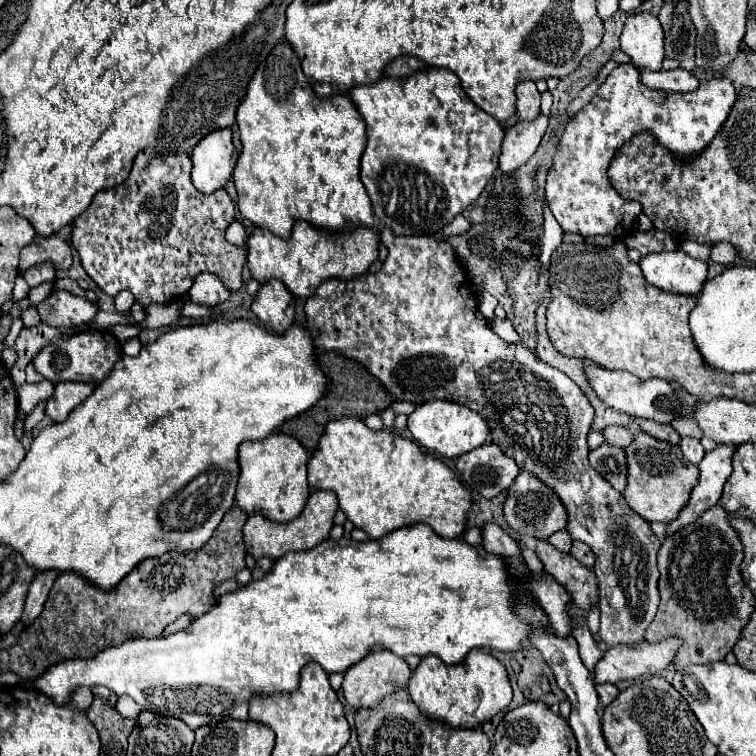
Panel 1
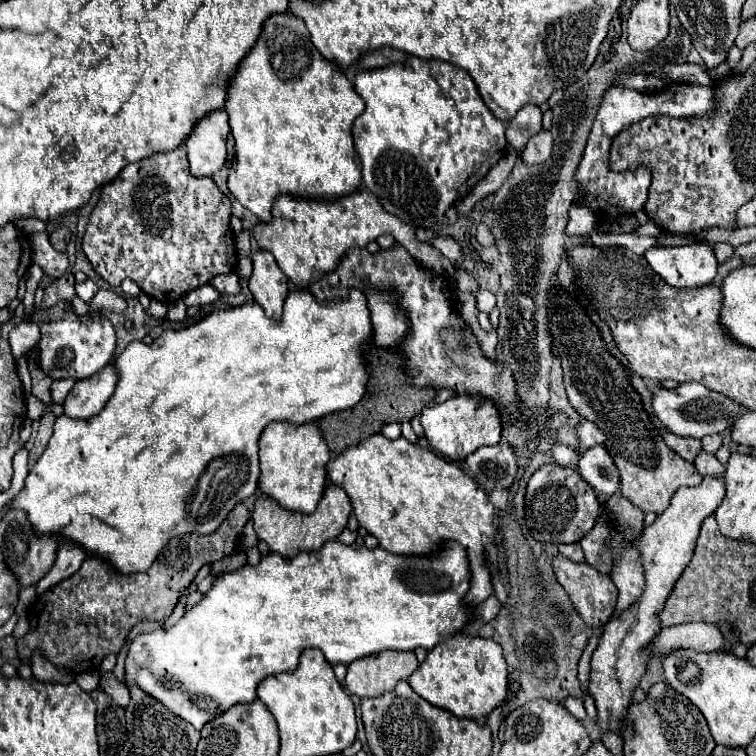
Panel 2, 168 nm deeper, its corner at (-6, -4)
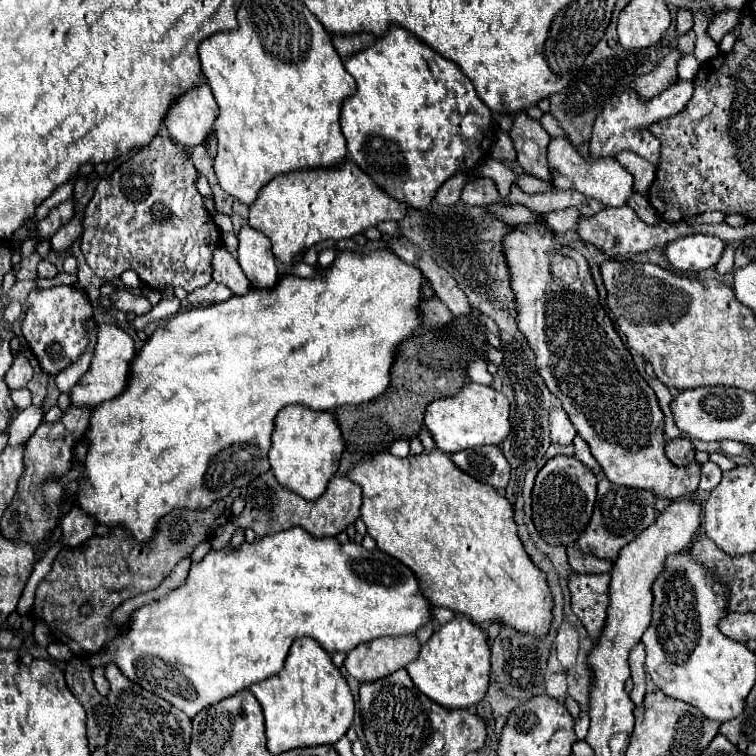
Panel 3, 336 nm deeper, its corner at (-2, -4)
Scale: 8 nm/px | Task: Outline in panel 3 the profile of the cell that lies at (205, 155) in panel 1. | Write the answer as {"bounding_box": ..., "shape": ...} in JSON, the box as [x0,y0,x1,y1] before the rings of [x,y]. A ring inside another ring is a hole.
{"bounding_box":[165,84,219,148],"shape":[[[203,84],[185,92],[183,98],[179,98],[171,106],[165,118],[165,126],[177,144],[195,148],[199,144],[205,144],[207,136],[213,132],[217,114],[219,108],[211,94],[211,88]]]}

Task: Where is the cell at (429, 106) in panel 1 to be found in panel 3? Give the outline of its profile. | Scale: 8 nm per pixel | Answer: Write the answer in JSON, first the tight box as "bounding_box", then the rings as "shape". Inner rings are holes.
{"bounding_box":[341,28,495,210],"shape":[[[391,28],[387,36],[379,38],[371,48],[351,56],[351,60],[347,58],[345,68],[357,82],[355,96],[345,100],[341,110],[341,130],[347,140],[347,152],[351,160],[397,202],[413,210],[425,210],[435,200],[439,188],[463,168],[465,160],[489,156],[495,140],[491,110],[479,100],[471,80],[455,62],[445,60],[411,32]]]}

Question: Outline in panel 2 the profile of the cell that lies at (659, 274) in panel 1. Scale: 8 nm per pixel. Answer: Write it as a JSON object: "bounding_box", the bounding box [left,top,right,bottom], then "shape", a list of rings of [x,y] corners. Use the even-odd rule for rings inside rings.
{"bounding_box":[645,242,717,288],"shape":[[[695,242],[685,246],[655,246],[645,252],[649,266],[677,288],[697,288],[713,282],[717,258],[711,244]]]}

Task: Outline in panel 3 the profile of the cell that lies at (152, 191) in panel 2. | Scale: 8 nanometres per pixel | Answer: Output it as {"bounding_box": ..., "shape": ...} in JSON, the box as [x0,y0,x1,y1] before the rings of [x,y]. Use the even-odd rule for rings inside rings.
{"bounding_box":[81,136,223,292],"shape":[[[157,136],[147,148],[125,160],[111,176],[97,184],[95,196],[85,208],[81,252],[89,268],[105,282],[117,280],[125,270],[133,270],[149,288],[161,292],[177,286],[181,286],[185,292],[193,292],[207,286],[213,280],[211,256],[215,248],[223,244],[223,238],[203,204],[203,196],[197,190],[197,180],[199,172],[189,154],[183,150],[183,146],[165,136]]]}

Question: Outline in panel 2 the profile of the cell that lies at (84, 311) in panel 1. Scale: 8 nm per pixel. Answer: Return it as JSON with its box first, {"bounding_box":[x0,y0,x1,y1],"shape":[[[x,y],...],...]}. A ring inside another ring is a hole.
{"bounding_box":[89,290,127,312],"shape":[[[99,290],[95,298],[91,300],[91,310],[89,312],[123,312],[127,308],[127,300],[121,294],[115,294],[113,290]]]}

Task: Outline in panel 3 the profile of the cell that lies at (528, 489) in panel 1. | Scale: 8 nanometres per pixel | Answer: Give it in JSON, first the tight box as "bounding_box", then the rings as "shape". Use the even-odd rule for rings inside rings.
{"bounding_box":[531,456,597,546],"shape":[[[555,456],[553,460],[549,460],[535,478],[533,506],[531,506],[533,524],[541,534],[541,538],[547,544],[555,546],[575,544],[591,520],[595,506],[595,492],[597,492],[597,476],[589,472],[577,458]]]}

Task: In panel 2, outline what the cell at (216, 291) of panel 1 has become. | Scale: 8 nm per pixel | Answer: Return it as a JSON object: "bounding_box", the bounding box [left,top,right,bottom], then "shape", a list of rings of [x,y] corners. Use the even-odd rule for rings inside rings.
{"bounding_box":[211,272,241,294],"shape":[[[235,272],[217,276],[215,280],[211,280],[211,286],[217,288],[221,294],[239,294],[241,292],[241,284],[239,284],[239,276]]]}

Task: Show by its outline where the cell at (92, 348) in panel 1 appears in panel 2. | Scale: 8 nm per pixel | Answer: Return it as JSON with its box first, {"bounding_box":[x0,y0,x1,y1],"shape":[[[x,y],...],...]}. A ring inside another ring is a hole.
{"bounding_box":[39,306,115,380],"shape":[[[67,306],[65,316],[59,320],[43,320],[39,324],[39,366],[53,380],[59,378],[87,378],[103,370],[115,356],[115,330],[113,324],[99,312],[89,314],[89,322],[81,322],[73,306]]]}

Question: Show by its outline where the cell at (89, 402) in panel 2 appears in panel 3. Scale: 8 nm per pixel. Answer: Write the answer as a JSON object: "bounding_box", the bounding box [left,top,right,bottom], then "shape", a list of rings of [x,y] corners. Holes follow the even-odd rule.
{"bounding_box":[71,324,135,408],"shape":[[[99,324],[97,328],[97,346],[93,352],[93,360],[89,372],[73,386],[71,404],[79,404],[79,408],[95,408],[97,404],[111,400],[123,392],[129,378],[129,362],[135,356],[135,344],[131,336],[115,324]]]}

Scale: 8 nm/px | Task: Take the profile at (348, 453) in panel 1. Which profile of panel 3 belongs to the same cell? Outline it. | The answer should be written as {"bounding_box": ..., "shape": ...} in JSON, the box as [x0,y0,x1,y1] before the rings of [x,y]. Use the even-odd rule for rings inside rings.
{"bounding_box":[347,450,553,638],"shape":[[[439,450],[417,456],[411,454],[407,458],[379,452],[373,454],[371,460],[363,460],[353,466],[347,472],[347,478],[363,490],[361,520],[367,526],[367,534],[377,542],[379,550],[401,560],[419,576],[423,594],[433,606],[449,608],[467,616],[475,624],[499,620],[519,632],[533,634],[535,638],[543,638],[547,634],[553,600],[545,574],[533,566],[521,546],[517,526],[513,522],[511,502],[493,486],[477,482],[465,474],[445,452]]]}

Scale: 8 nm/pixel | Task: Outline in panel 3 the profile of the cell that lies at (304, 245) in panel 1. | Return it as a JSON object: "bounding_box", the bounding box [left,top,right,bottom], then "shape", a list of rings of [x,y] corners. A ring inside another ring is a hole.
{"bounding_box":[247,160,405,266],"shape":[[[345,160],[341,168],[303,170],[275,176],[259,192],[255,204],[249,206],[247,220],[251,228],[269,236],[275,258],[291,266],[303,260],[303,252],[327,238],[345,240],[387,220],[401,222],[405,212],[405,204],[389,198],[367,174],[363,174],[363,170],[351,160]]]}

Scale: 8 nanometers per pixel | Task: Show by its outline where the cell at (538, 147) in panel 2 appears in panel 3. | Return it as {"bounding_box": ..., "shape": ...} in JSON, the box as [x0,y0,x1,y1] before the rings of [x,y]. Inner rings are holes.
{"bounding_box":[547,138,633,208],"shape":[[[551,138],[547,148],[547,160],[553,176],[553,186],[559,190],[575,188],[577,192],[601,202],[607,208],[627,206],[633,194],[633,176],[615,158],[581,158],[567,138]]]}

